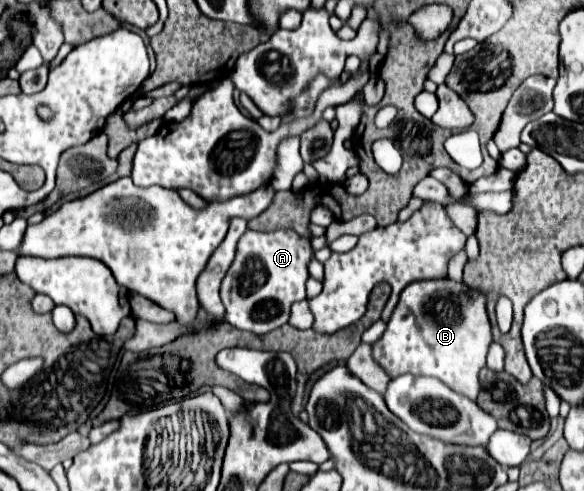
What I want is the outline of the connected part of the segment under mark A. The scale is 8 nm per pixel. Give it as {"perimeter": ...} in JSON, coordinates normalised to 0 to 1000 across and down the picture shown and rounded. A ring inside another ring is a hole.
{"perimeter":[[[479,466],[466,475],[421,470],[408,495],[404,527],[394,552],[408,552],[408,572],[380,589],[380,617],[387,625],[384,650],[414,674],[438,682],[455,682],[493,658],[497,625],[507,613],[524,605],[524,568],[527,568],[527,532],[534,527],[531,487],[507,479],[500,466]]]}

